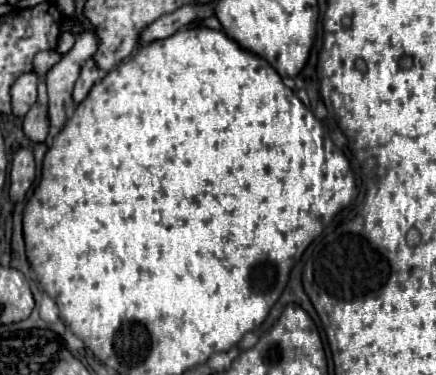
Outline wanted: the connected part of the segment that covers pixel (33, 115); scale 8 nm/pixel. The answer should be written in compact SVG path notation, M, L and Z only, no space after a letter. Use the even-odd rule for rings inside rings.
M40 80L40 84L38 84L38 100L24 118L24 132L32 142L44 142L46 136L48 136L48 130L50 130L50 118L48 118L46 82Z

